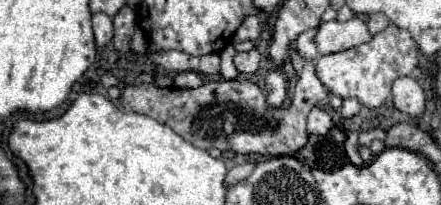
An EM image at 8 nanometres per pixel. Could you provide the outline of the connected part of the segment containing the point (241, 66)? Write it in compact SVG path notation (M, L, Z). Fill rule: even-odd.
M256 48L250 52L240 52L234 56L234 64L236 64L240 74L254 74L258 70L258 62L260 62L260 52Z

